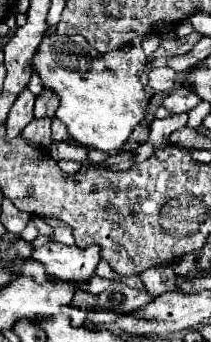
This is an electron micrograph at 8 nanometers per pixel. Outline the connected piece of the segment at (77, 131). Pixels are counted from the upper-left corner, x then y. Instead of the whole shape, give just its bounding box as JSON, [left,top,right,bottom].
[29,30,147,154]

